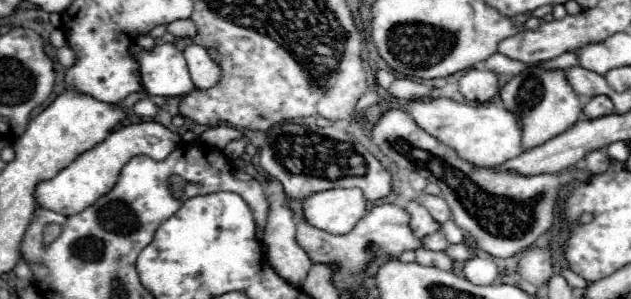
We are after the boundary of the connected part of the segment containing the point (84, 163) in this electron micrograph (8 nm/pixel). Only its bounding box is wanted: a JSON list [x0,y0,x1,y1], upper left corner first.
[34,121,180,215]

